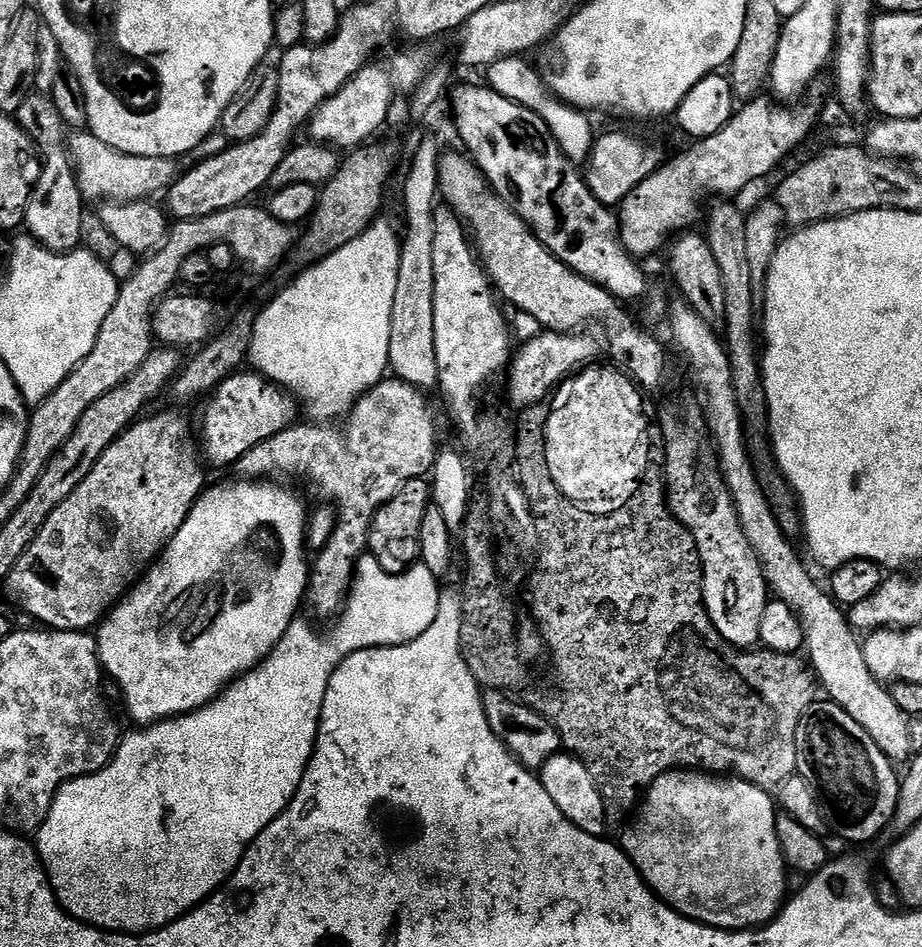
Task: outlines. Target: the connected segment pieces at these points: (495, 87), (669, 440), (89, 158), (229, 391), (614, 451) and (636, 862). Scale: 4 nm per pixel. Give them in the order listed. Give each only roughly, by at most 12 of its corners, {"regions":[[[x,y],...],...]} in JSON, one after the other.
{"regions":[[[504,56],[487,87],[541,116],[569,160],[583,165],[589,113],[548,91],[527,59]],[[695,399],[661,410],[666,503],[690,530],[727,644],[770,599]],[[80,130],[66,151],[85,201],[147,200],[178,175]],[[255,370],[207,397],[202,452],[235,465],[297,423],[298,400]],[[612,366],[559,385],[548,473],[581,508],[632,502],[649,471],[641,389]],[[657,776],[622,847],[700,924],[786,900],[777,805],[748,780]]]}

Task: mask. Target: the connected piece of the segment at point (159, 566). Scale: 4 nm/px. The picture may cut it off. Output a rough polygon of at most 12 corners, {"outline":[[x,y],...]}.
{"outline":[[205,487],[98,628],[140,726],[274,650],[309,509]]}

